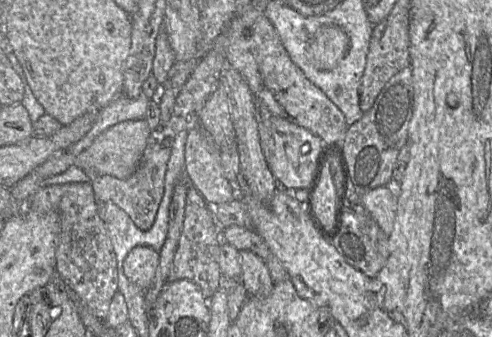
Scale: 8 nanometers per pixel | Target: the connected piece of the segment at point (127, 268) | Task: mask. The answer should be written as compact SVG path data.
M136 246L124 260L124 273L128 280L146 291L153 283L160 254L149 246Z

